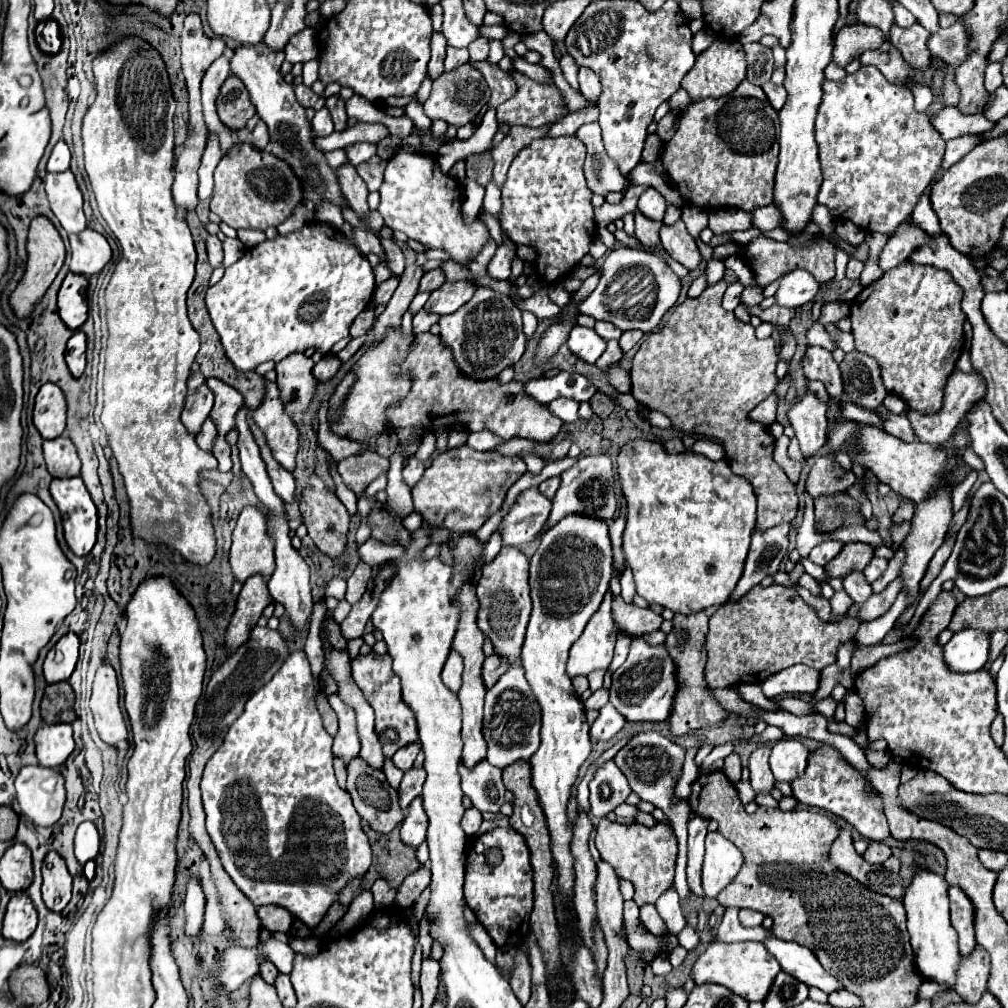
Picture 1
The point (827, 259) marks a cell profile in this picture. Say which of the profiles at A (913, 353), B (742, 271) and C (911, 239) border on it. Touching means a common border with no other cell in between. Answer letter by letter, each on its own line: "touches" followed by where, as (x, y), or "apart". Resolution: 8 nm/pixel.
A: apart
B: touches (748, 269)
C: apart

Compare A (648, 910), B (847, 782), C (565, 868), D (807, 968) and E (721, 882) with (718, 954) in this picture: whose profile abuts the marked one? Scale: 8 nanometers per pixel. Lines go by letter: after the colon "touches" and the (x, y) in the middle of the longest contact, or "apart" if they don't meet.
A: apart
B: apart
C: apart
D: touches (771, 955)
E: apart

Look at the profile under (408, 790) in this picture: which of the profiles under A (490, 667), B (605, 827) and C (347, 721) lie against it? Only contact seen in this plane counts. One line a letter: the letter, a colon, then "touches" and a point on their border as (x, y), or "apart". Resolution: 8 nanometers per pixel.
A: apart
B: apart
C: apart

